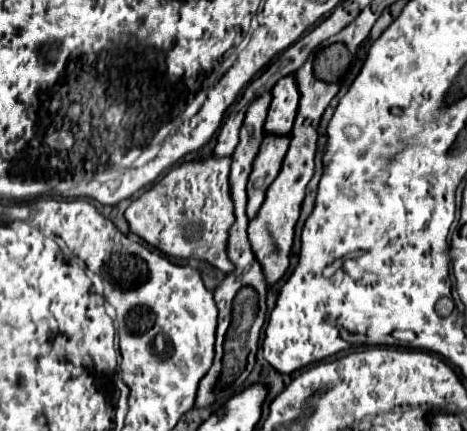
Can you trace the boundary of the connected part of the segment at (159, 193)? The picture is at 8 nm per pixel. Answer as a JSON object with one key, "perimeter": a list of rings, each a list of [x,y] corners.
{"perimeter":[[[209,156],[205,160],[189,160],[171,168],[125,210],[129,230],[169,256],[205,260],[223,274],[231,274],[235,264],[229,260],[227,240],[229,230],[235,224],[235,210],[229,168],[231,156]]]}

